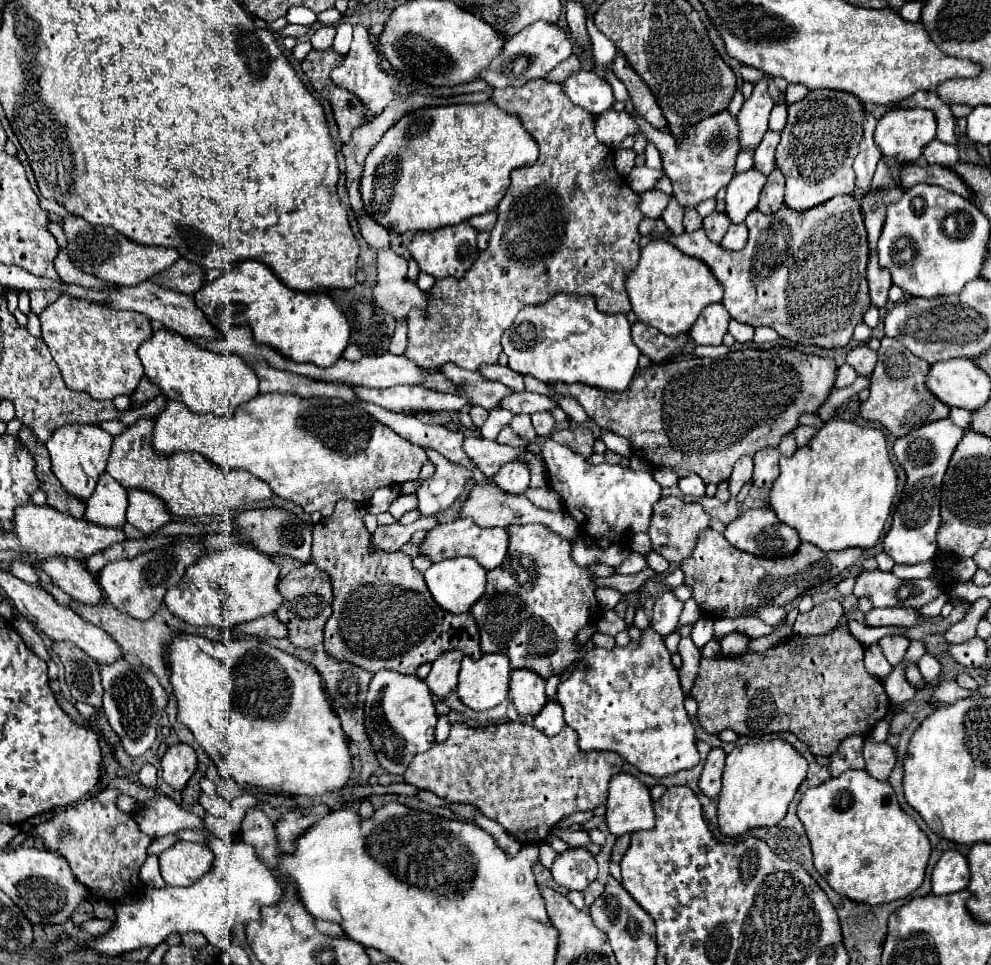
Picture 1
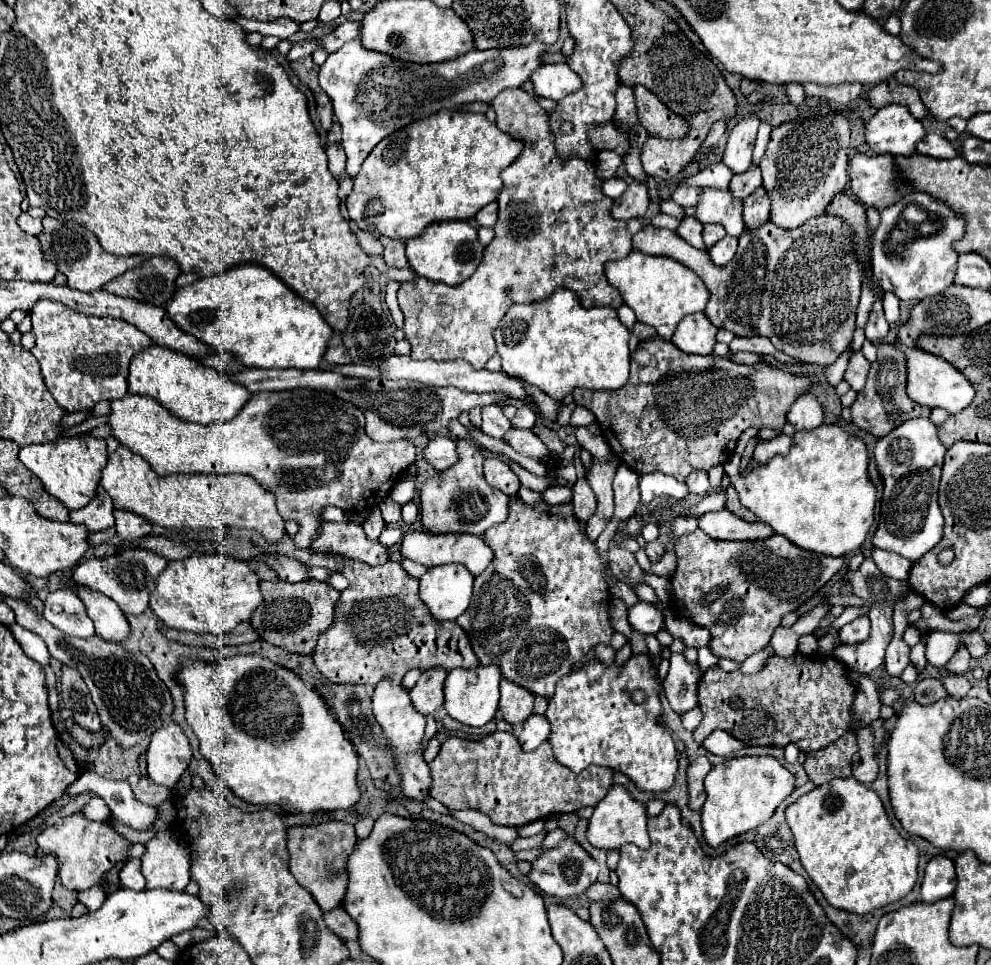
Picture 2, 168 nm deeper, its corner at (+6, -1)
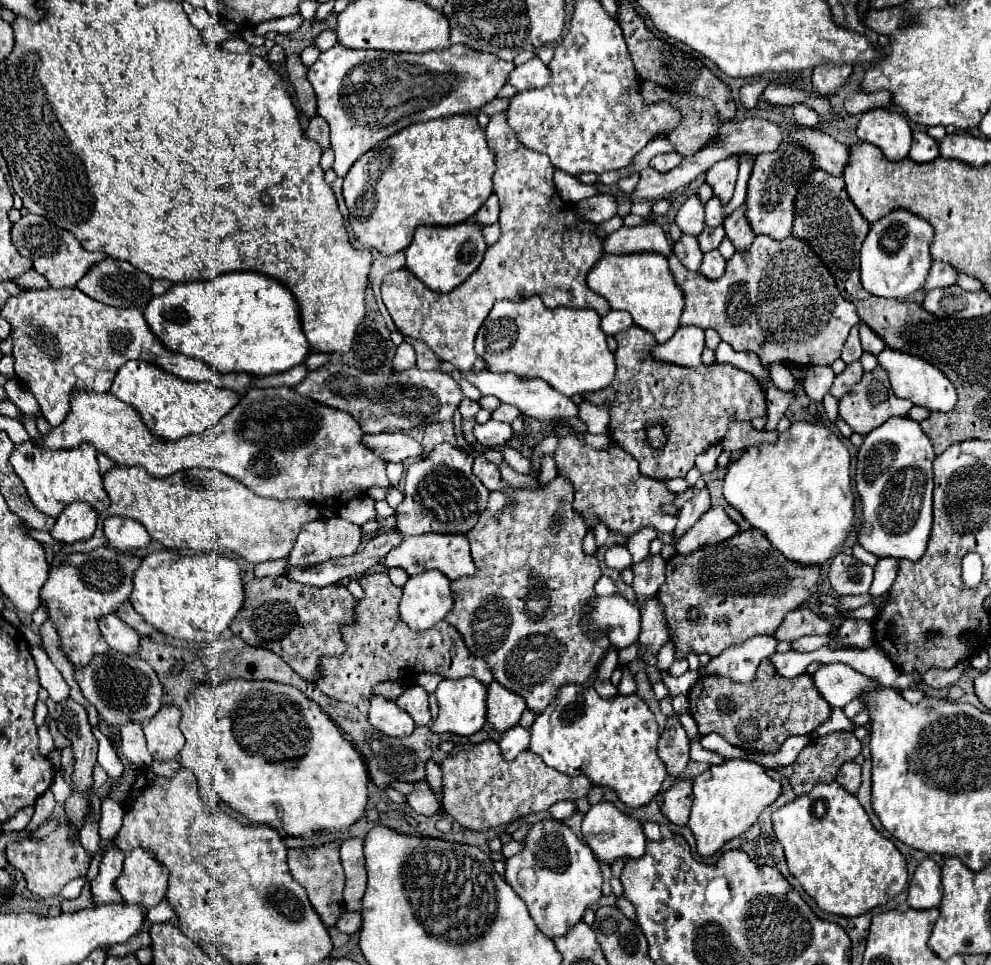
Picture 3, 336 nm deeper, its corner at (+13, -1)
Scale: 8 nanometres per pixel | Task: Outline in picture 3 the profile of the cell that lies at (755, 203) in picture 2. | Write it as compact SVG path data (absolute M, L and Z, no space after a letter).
M744 206L736 208L734 214L728 216L728 218L724 220L724 224L722 224L724 230L726 230L726 238L732 240L732 244L734 244L736 250L746 250L746 248L750 248L750 244L752 244L752 240L754 240L754 232L750 230L748 220L744 218L744 210L746 210Z

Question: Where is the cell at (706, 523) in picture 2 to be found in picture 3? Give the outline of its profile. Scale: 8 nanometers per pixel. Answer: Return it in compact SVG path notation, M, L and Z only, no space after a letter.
M714 506L676 542L676 552L690 554L704 546L720 544L734 534L738 534L738 526L728 518L722 506Z

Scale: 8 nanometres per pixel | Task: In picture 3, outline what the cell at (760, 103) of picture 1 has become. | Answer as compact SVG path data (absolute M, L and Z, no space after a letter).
M730 156L718 164L714 164L706 172L706 184L712 186L714 196L726 206L732 198L734 184L736 184L736 174L738 174L738 156Z

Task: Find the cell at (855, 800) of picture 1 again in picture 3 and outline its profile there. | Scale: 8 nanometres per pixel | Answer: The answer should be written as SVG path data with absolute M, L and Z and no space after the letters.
M838 782L818 784L810 794L782 806L772 814L772 824L776 838L784 848L790 874L800 882L806 894L816 900L818 908L828 914L838 914L846 918L860 916L876 906L884 906L890 898L900 894L908 882L904 856L888 838L884 838L872 826L856 796L846 792Z

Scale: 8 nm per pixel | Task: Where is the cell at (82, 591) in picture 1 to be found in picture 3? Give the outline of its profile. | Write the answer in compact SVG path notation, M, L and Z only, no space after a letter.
M116 614L104 616L100 620L100 630L102 630L102 636L112 650L116 650L120 654L126 654L126 656L138 654L140 634L136 630L132 630L126 622L118 620Z

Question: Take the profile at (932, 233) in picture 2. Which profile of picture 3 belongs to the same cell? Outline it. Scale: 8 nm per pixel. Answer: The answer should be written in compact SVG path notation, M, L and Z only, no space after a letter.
M894 210L874 222L860 250L860 282L866 292L882 298L904 300L922 290L932 258L930 242L934 230L930 224L906 210Z

